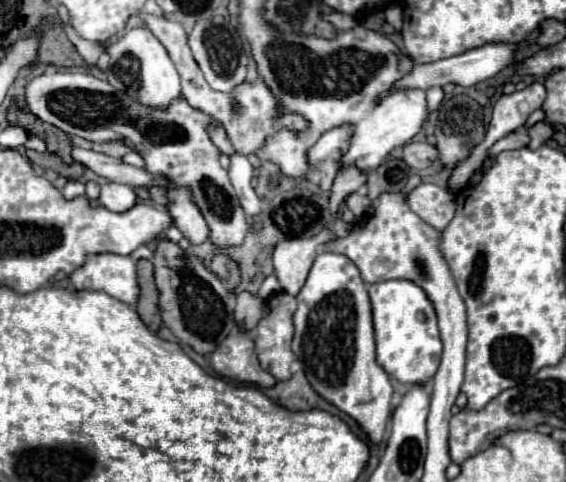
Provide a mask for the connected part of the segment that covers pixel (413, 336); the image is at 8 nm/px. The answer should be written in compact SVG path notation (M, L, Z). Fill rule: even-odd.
M392 279L370 285L368 293L376 333L376 361L400 383L430 383L440 365L442 341L438 333L436 309L424 289L408 279Z

